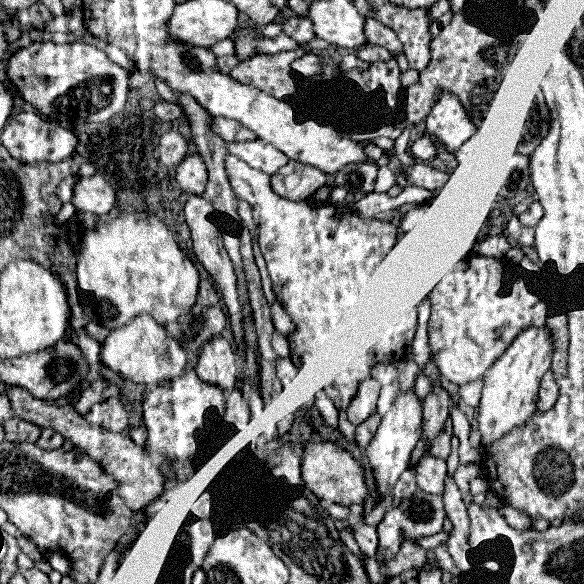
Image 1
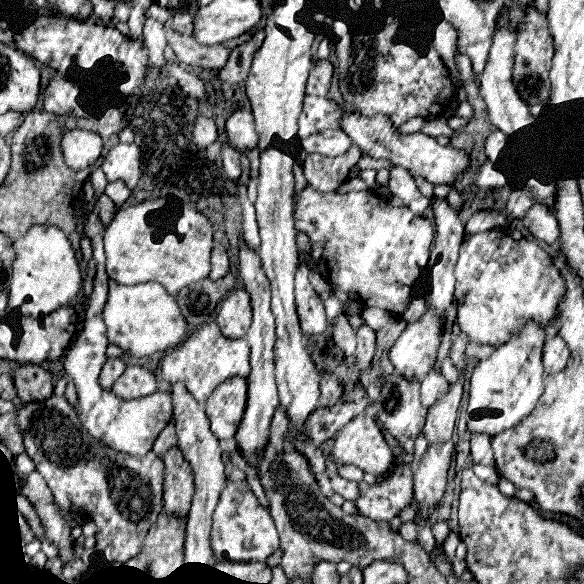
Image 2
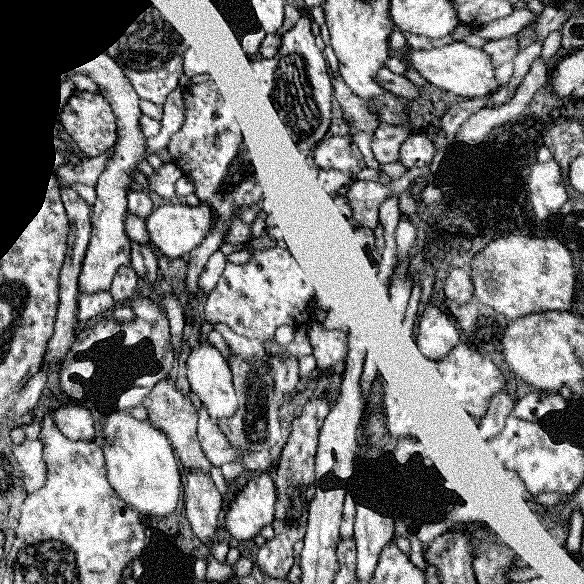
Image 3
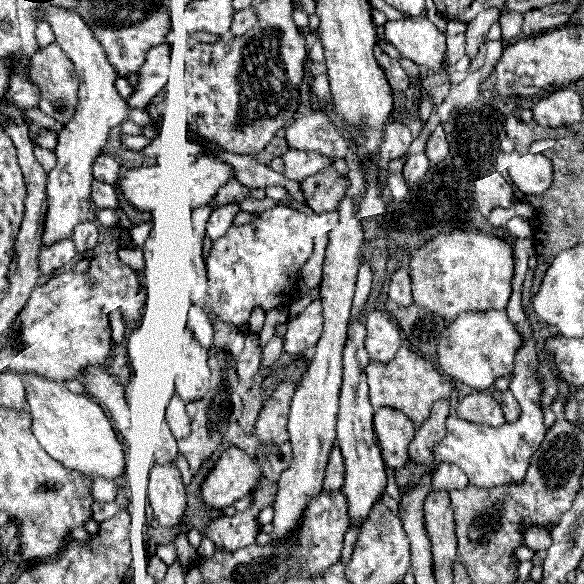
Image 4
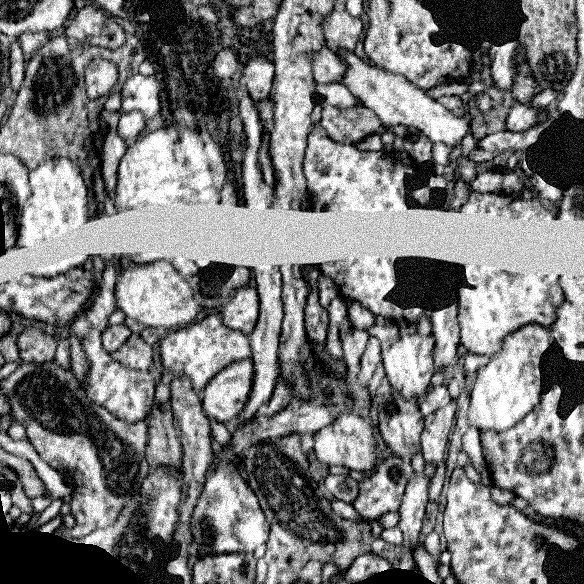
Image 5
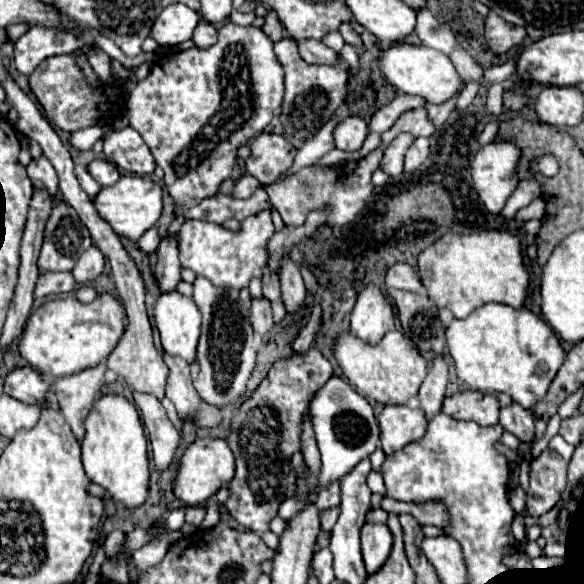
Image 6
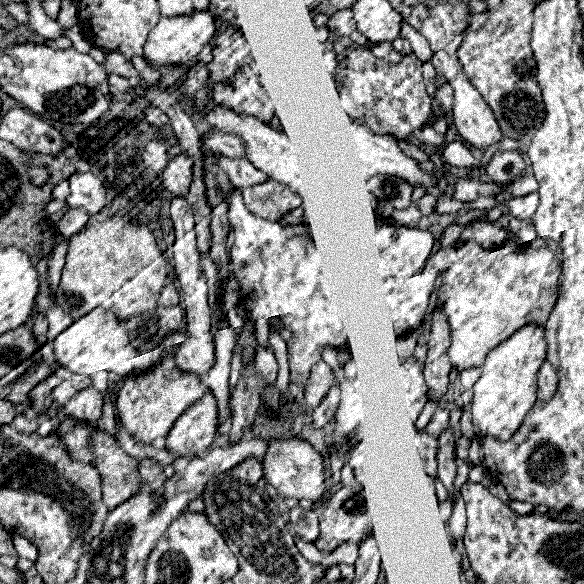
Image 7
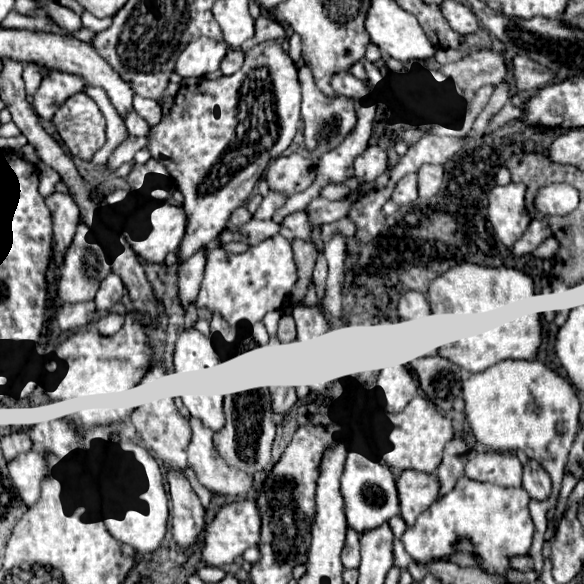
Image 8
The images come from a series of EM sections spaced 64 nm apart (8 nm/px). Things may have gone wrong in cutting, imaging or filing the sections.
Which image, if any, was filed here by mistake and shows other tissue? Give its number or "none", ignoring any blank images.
none

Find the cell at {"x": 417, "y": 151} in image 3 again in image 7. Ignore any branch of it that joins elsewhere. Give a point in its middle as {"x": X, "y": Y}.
{"x": 178, "y": 174}

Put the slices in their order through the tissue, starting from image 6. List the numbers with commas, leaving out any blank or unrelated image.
6, 8, 3, 4, 2, 5, 7, 1

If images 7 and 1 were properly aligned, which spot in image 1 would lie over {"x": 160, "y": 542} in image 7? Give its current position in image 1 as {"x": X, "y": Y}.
{"x": 208, "y": 559}

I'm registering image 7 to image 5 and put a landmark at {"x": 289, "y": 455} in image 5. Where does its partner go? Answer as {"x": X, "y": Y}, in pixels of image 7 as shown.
{"x": 251, "y": 490}

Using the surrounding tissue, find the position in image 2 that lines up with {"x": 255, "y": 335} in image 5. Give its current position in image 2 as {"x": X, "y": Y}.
{"x": 250, "y": 346}

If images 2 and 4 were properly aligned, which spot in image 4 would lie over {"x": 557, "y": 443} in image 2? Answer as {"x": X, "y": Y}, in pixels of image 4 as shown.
{"x": 27, "y": 480}

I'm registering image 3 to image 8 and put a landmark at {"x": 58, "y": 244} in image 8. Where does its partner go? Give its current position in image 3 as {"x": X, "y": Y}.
{"x": 75, "y": 242}

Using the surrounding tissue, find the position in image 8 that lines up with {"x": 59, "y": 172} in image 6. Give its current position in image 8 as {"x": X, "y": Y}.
{"x": 78, "y": 203}

